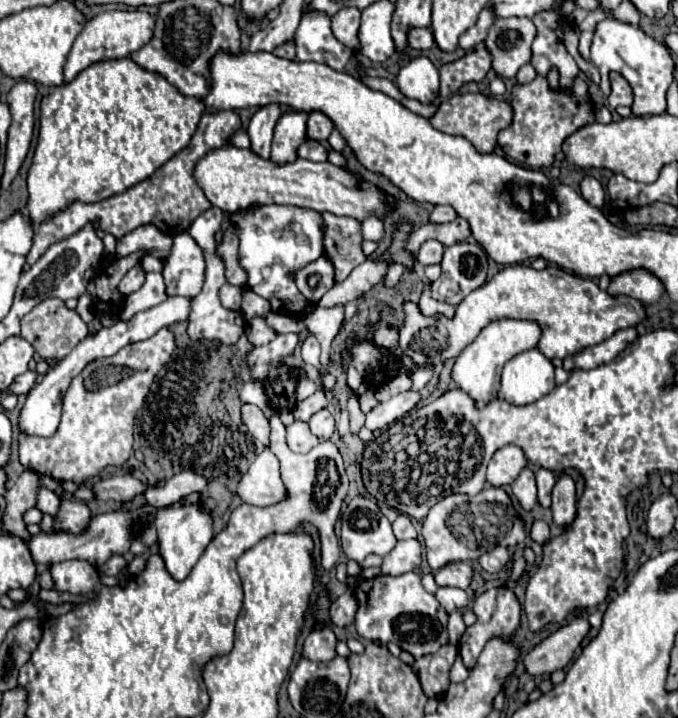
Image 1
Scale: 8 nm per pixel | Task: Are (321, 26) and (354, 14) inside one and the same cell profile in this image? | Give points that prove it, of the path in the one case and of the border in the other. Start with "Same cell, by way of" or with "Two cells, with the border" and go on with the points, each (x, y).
Two cells, with the border (332, 18), (332, 30), (335, 34), (335, 37), (341, 43), (343, 43), (343, 45), (349, 47), (351, 51), (354, 51), (354, 54)

